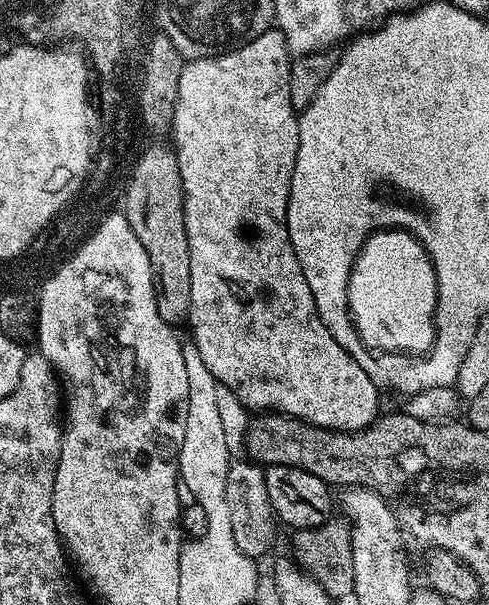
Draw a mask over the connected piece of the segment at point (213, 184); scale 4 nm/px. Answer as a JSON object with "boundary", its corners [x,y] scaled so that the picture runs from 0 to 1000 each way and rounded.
{"boundary":[[[569,46],[526,60],[521,76],[485,83],[489,89],[413,102],[395,98],[370,119],[374,157],[362,164],[358,215],[387,390],[387,559],[450,640],[474,645],[513,681],[587,684],[675,711],[742,711],[777,689],[777,640],[656,536],[591,397],[587,339],[611,243],[611,198],[593,170],[599,91]]]}

